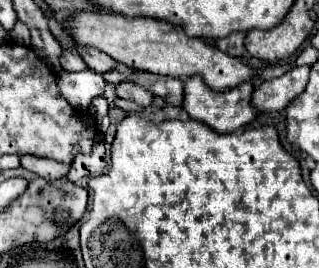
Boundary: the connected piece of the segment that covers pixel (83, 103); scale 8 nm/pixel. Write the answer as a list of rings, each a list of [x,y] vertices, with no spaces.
[[[91,68],[81,70],[81,72],[63,70],[57,76],[57,86],[73,110],[85,112],[85,110],[89,110],[91,100],[103,94],[105,80],[101,74],[93,72]]]

